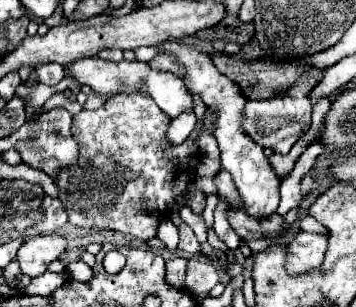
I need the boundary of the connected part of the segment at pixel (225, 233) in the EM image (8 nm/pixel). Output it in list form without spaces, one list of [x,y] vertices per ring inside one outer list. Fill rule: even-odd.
[[[219,198],[217,206],[215,206],[215,234],[219,236],[221,242],[227,244],[227,248],[237,250],[241,238],[233,232],[229,220],[225,220],[225,208],[229,208],[229,202],[225,202],[223,198]]]

